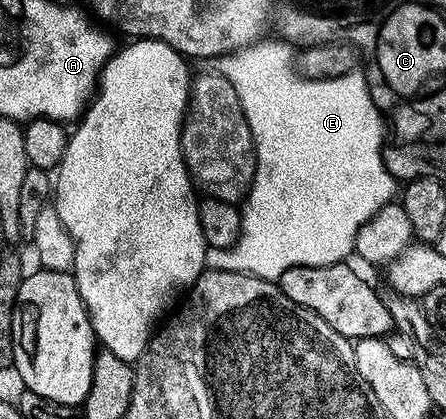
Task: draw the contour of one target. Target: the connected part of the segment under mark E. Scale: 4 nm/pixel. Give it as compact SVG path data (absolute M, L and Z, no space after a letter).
M265 38L252 47L220 55L216 60L216 71L226 77L239 94L243 115L254 139L257 167L240 207L240 237L230 247L207 250L206 265L211 271L243 271L278 281L292 266L328 266L349 260L357 231L395 198L396 180L382 160L383 112L370 96L367 76L357 69L331 79L307 79L296 66L295 48L285 41L273 40Z

